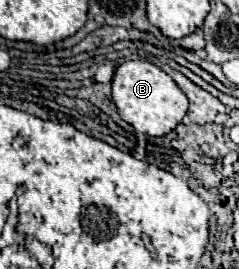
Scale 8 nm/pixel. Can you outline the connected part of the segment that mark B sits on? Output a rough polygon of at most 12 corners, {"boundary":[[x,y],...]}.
{"boundary":[[148,60],[124,62],[112,102],[136,132],[166,136],[188,100]]}

